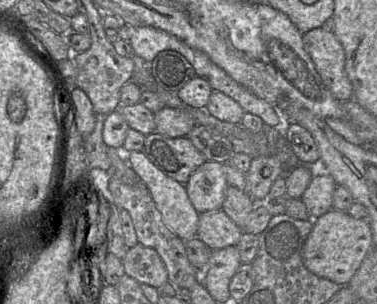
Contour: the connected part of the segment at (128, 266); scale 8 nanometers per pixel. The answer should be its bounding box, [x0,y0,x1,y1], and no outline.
[122,243,169,288]

